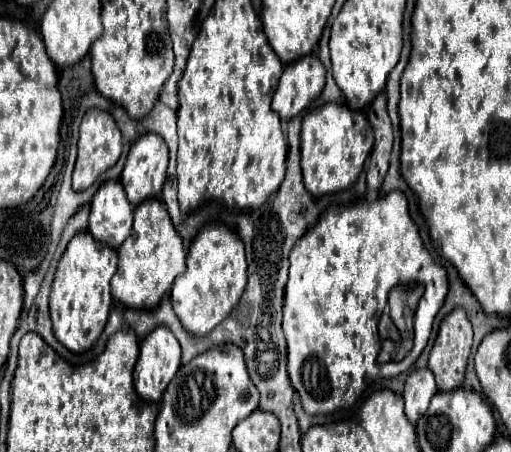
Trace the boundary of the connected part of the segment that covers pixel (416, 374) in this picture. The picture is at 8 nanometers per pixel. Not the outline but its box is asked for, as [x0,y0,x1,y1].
[405,369,437,423]

